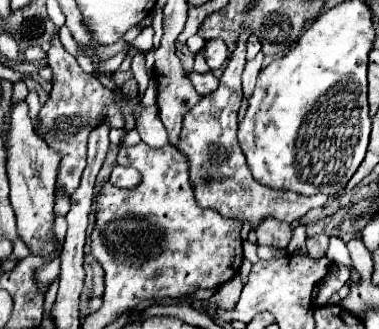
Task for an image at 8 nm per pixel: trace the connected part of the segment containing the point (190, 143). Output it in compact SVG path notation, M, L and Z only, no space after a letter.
M245 29L237 37L237 45L231 53L231 59L219 79L219 87L205 95L197 107L189 109L183 117L181 137L177 143L177 149L187 157L189 161L189 179L193 181L195 201L197 205L205 209L215 209L225 219L235 219L241 223L249 223L251 229L257 229L257 225L269 217L277 221L291 223L295 219L301 219L309 209L323 207L329 197L325 195L313 195L305 197L293 191L277 191L271 187L265 187L257 183L245 163L245 155L237 143L237 111L241 105L241 73L245 65L245 45L251 31Z

